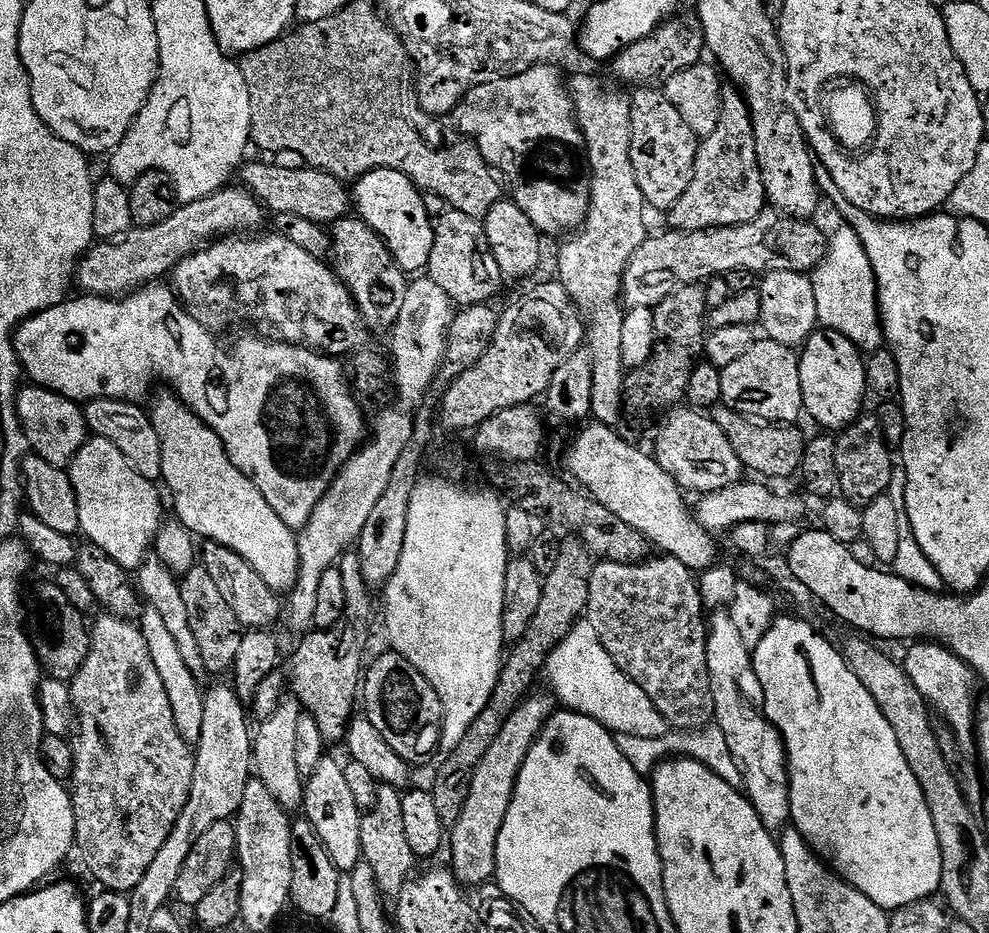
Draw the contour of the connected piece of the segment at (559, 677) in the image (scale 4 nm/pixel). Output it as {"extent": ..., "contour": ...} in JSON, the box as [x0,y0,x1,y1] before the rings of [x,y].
{"extent":[544,618,670,738],"contour":[[[587,618],[576,624],[571,634],[551,652],[544,672],[546,678],[548,676],[552,682],[551,691],[569,711],[595,718],[600,725],[615,735],[626,733],[640,738],[658,738],[667,736],[670,731],[663,714],[650,701],[649,695],[614,662],[598,637],[597,630]]]}

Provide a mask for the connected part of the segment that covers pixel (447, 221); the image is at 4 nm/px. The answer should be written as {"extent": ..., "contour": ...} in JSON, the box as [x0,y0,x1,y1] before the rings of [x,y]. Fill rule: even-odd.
{"extent":[426,210,500,308],"contour":[[[455,210],[445,211],[445,216],[435,221],[434,227],[438,238],[434,250],[430,252],[430,262],[426,272],[442,290],[452,299],[453,305],[469,308],[475,304],[487,304],[495,301],[500,292],[500,267],[490,250],[486,230],[481,221],[470,218]],[[444,236],[448,236],[444,240]]]}

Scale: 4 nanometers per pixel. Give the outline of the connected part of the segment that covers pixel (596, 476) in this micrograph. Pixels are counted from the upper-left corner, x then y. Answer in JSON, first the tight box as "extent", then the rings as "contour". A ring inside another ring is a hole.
{"extent":[568,422,717,573],"contour":[[[592,422],[573,442],[568,452],[571,479],[593,500],[606,506],[606,510],[618,514],[622,522],[630,522],[630,526],[634,526],[634,530],[641,532],[655,547],[657,544],[661,553],[673,556],[693,573],[707,572],[717,563],[713,533],[700,525],[690,504],[688,508],[684,501],[686,496],[680,485],[666,474],[666,470],[662,470],[655,455],[648,453],[647,456],[642,449],[627,444],[616,431],[615,427]]]}

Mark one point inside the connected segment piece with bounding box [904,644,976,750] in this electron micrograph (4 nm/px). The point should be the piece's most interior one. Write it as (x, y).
(947, 683)

